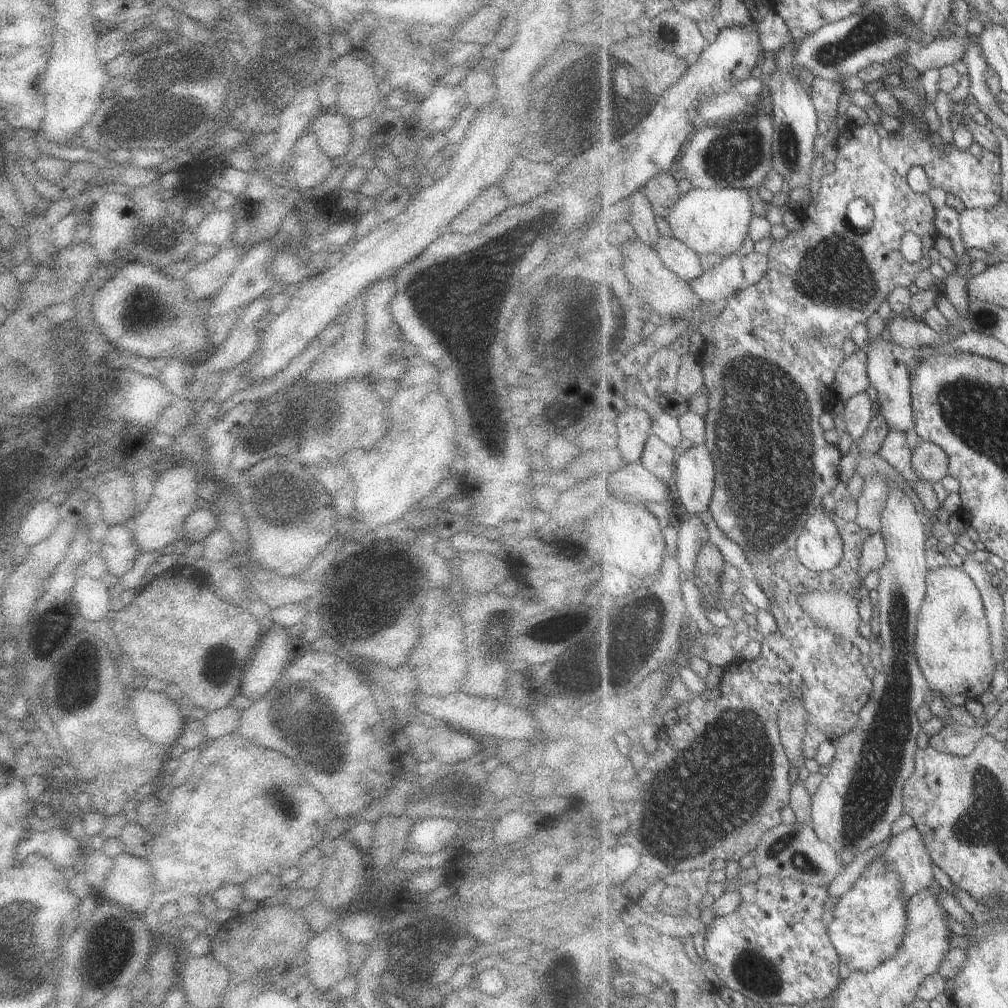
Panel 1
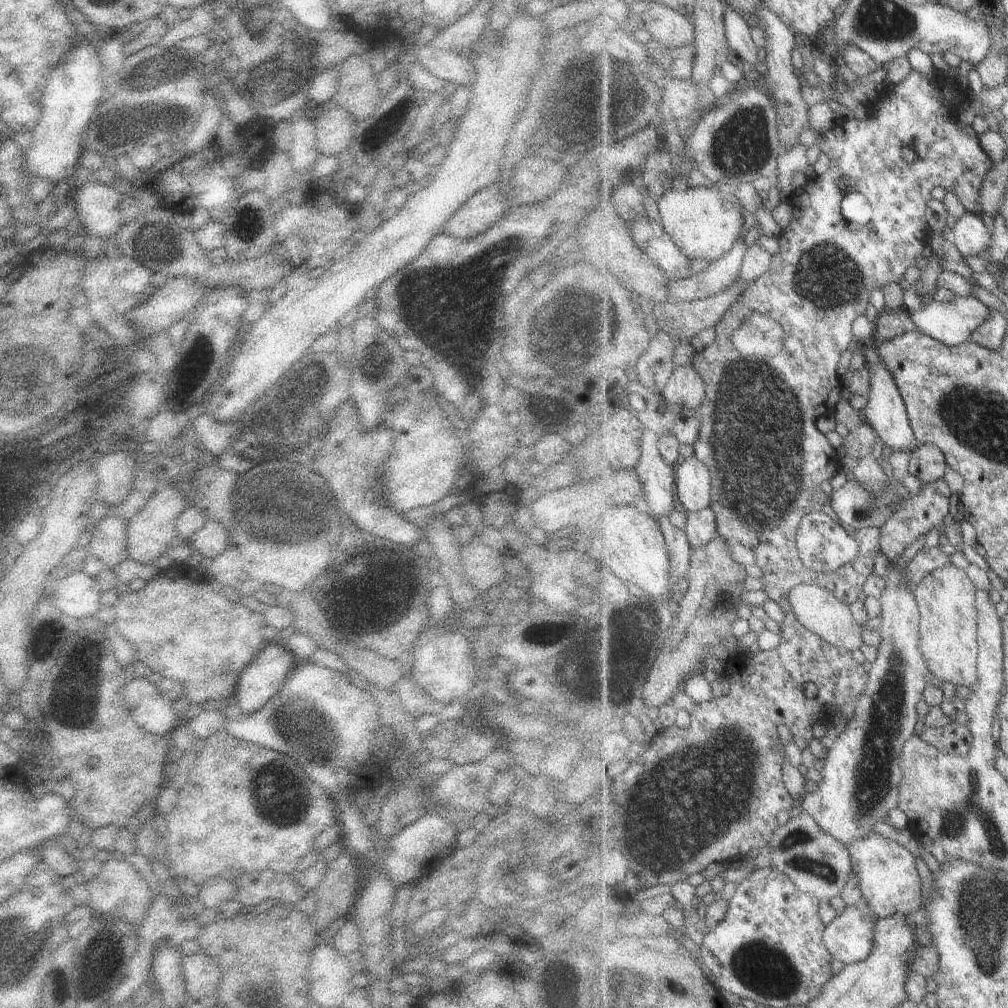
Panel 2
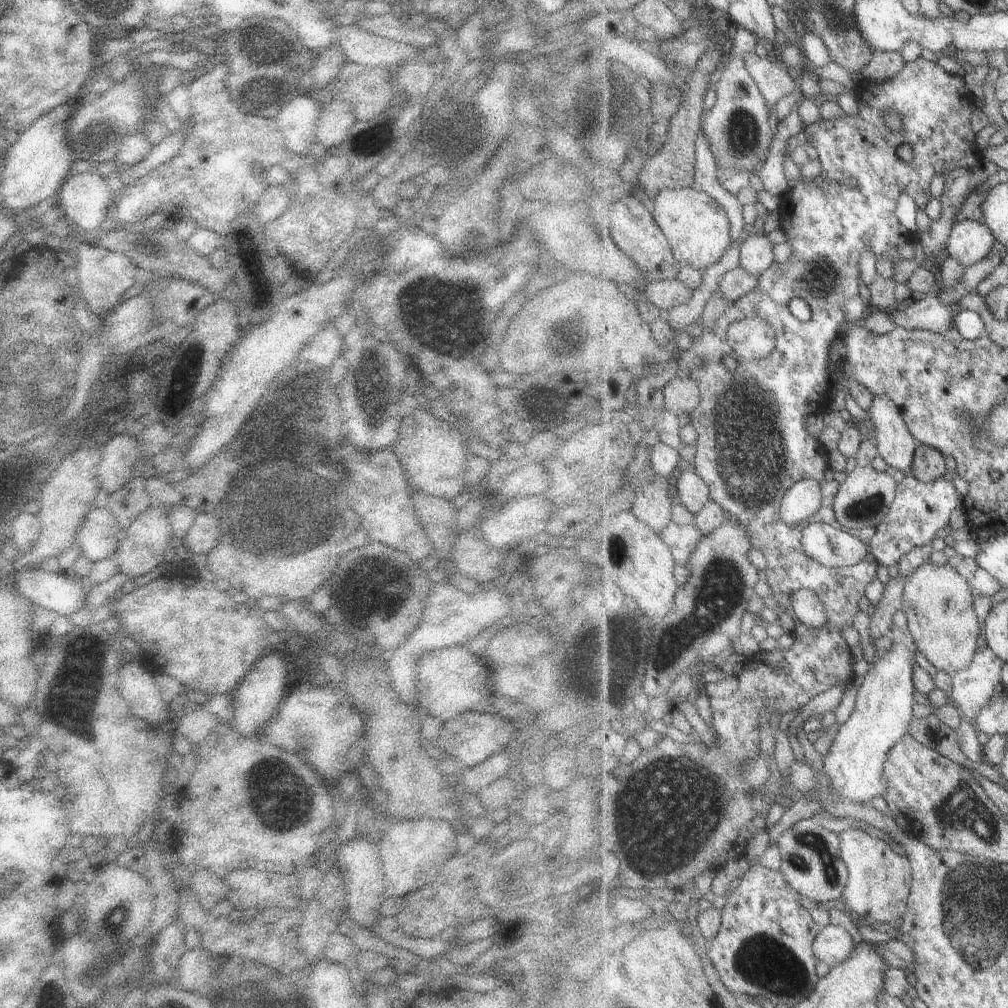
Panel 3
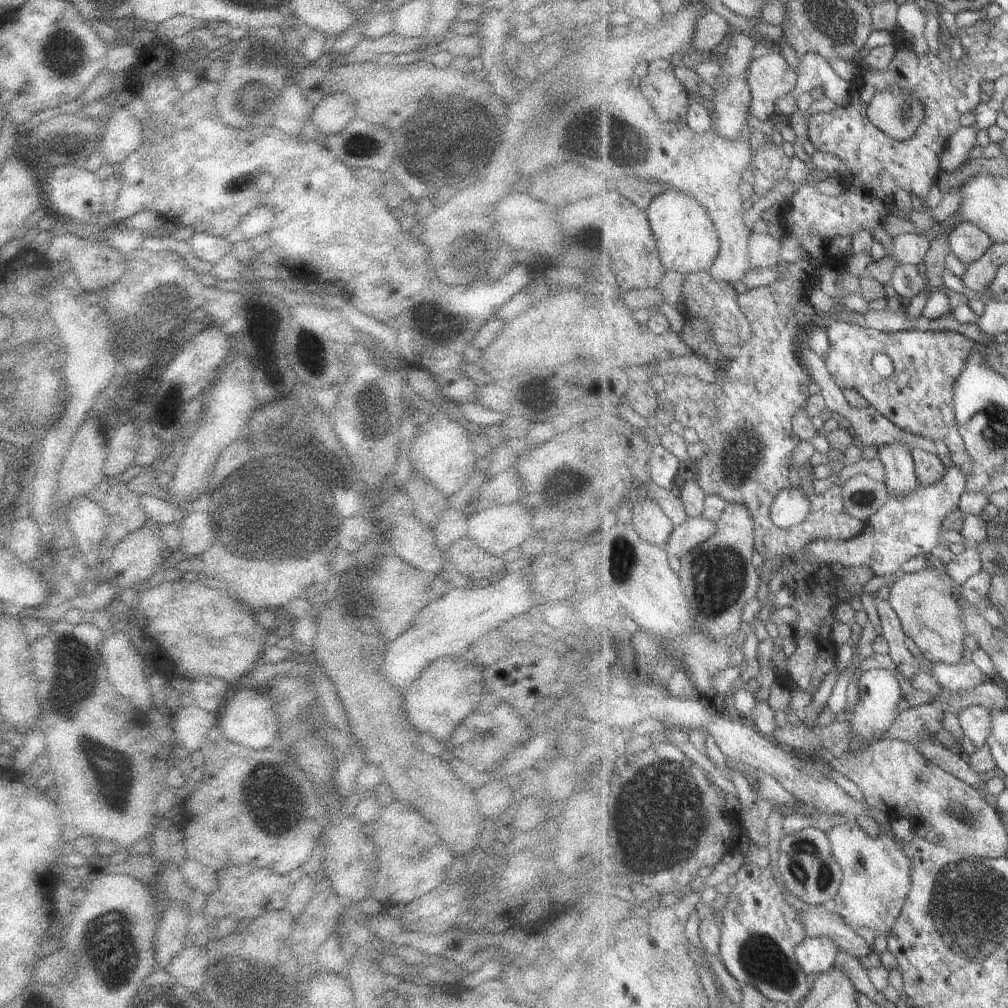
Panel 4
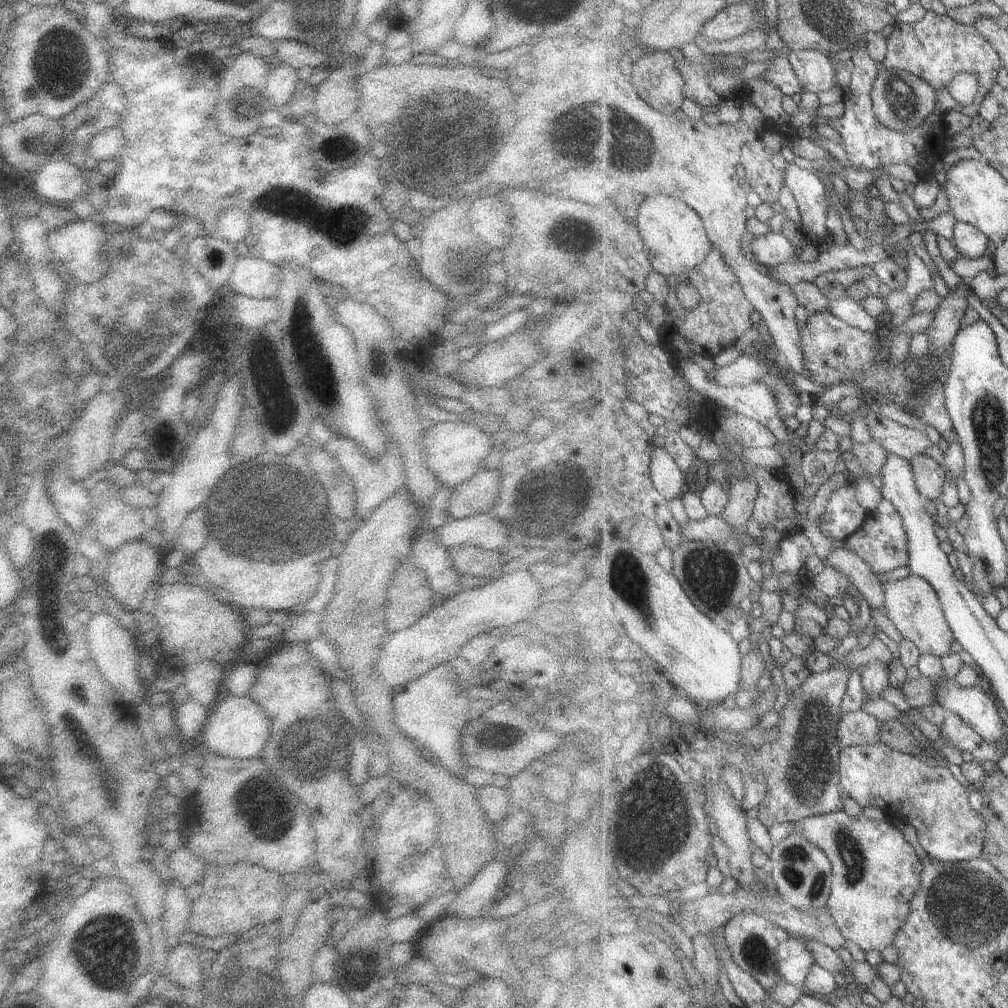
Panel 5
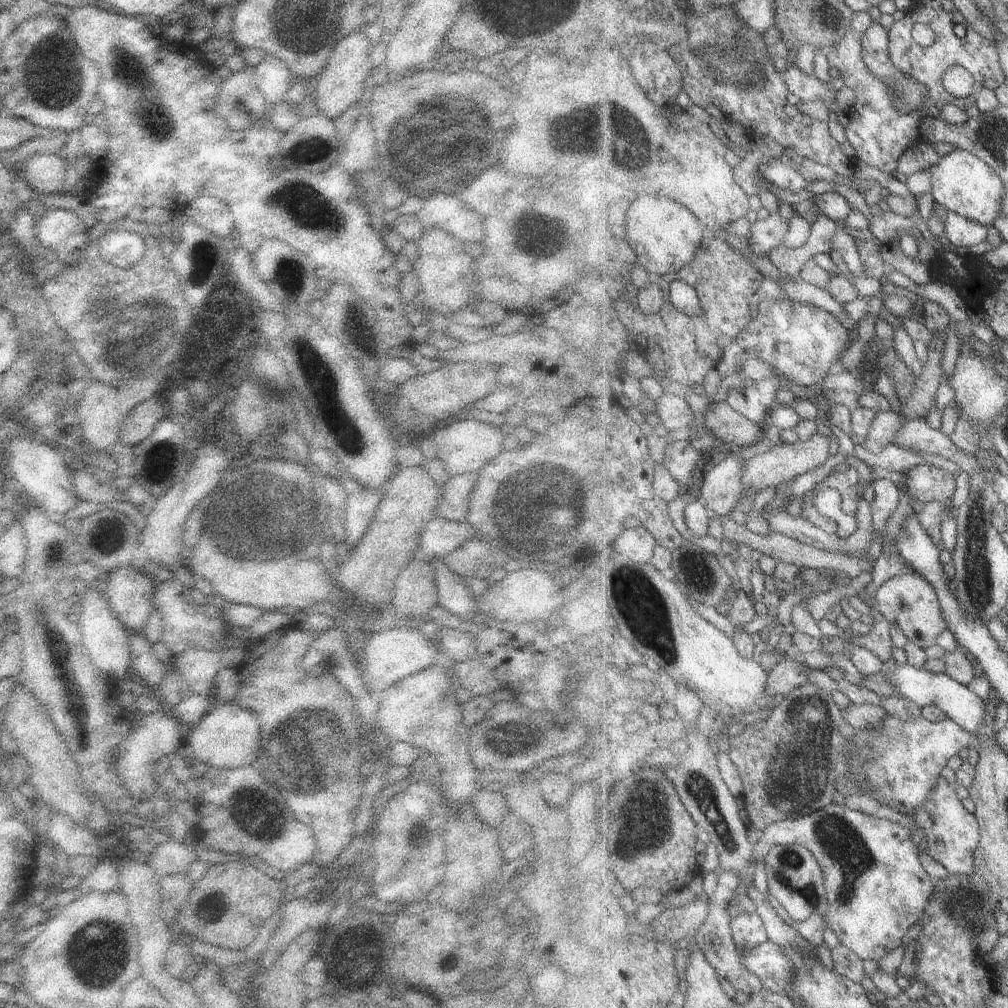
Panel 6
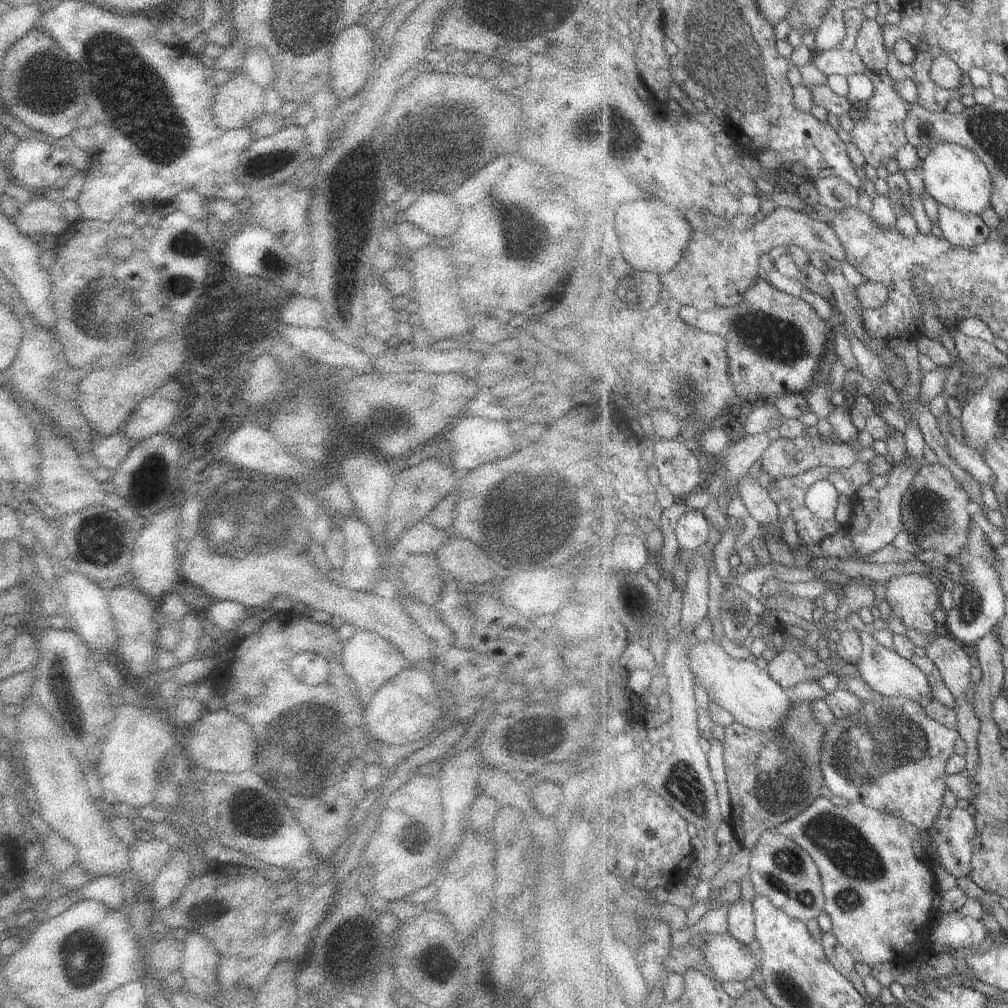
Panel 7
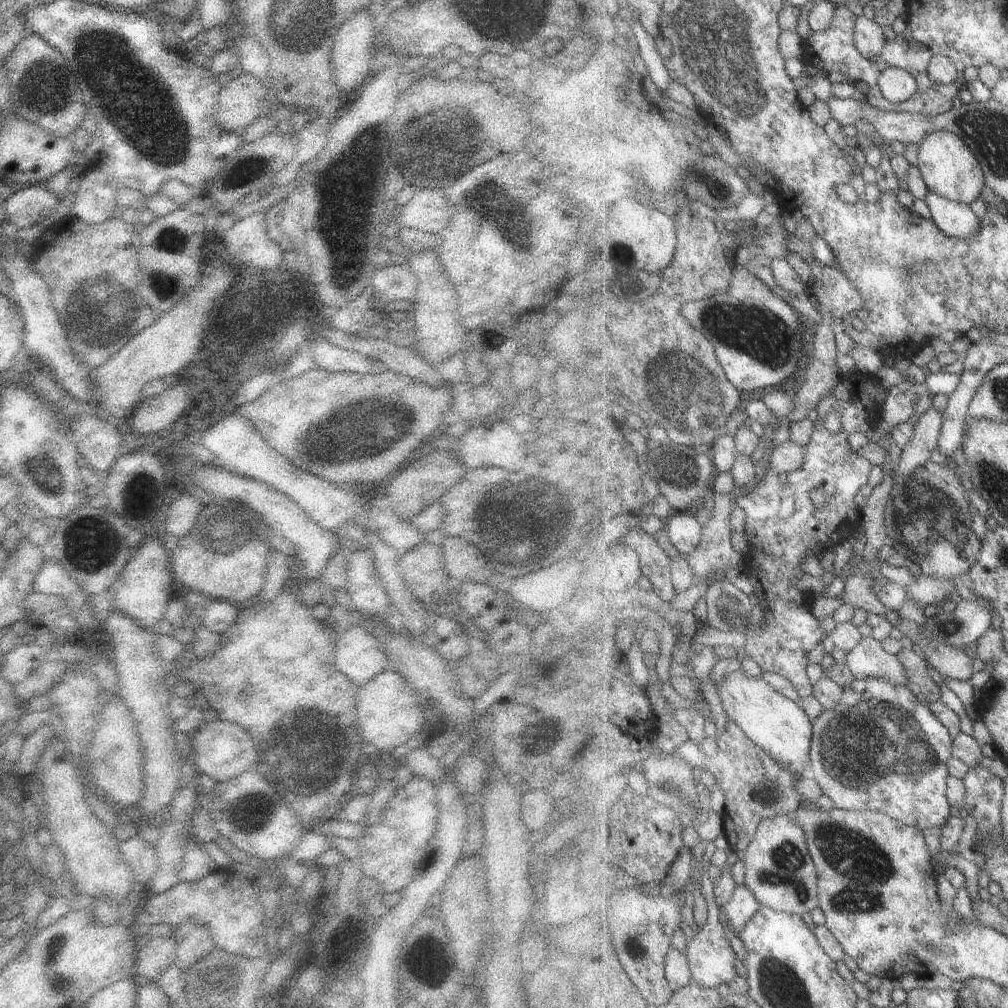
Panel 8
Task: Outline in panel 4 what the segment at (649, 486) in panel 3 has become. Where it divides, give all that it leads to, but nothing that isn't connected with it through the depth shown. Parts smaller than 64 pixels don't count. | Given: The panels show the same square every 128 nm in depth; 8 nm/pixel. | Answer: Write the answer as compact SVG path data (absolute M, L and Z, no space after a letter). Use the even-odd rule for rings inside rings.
M654 499L641 500L633 508L633 524L644 541L665 548L674 524Z

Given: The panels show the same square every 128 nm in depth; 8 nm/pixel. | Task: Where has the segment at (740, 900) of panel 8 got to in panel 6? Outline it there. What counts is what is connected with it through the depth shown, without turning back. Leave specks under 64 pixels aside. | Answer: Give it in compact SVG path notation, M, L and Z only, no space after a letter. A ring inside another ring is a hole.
M743 913L733 917L729 927L739 950L753 949L770 940L764 919L757 913Z

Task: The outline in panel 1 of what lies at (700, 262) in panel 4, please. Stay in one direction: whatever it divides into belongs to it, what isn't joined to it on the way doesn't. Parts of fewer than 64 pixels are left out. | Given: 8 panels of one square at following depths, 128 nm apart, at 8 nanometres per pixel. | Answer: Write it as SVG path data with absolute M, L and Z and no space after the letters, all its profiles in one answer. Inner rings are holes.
M692 187L674 202L666 220L673 236L688 244L695 252L700 255L722 254L726 257L737 253L748 239L753 215L753 200L747 189Z

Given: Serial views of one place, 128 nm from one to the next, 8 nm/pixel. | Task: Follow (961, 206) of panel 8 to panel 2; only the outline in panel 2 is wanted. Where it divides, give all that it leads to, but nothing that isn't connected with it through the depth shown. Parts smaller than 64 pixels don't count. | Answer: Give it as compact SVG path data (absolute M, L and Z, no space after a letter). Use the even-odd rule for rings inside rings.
M967 211L954 224L950 240L965 258L976 258L979 252L991 245L992 236L981 214Z

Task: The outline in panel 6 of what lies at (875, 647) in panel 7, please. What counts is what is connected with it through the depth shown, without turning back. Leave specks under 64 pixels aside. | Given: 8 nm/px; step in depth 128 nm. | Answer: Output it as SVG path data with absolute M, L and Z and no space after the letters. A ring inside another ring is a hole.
M894 659L884 661L881 673L887 675L888 679L896 684L901 697L912 700L922 707L937 705L951 720L969 732L977 733L986 722L988 716L986 700L971 692L967 685L957 682L947 674L920 669L911 666L908 662L905 665L897 664Z

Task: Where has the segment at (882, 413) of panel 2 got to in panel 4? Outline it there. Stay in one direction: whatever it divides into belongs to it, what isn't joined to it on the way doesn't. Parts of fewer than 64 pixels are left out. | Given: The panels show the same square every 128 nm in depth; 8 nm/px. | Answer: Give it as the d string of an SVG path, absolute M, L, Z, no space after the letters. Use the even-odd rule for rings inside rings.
M901 441L883 445L878 449L878 457L884 462L889 495L904 495L916 492L919 479L912 450L907 443Z

